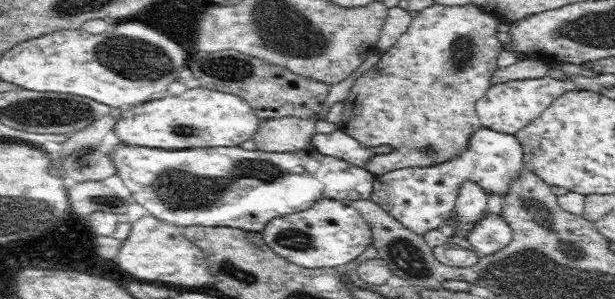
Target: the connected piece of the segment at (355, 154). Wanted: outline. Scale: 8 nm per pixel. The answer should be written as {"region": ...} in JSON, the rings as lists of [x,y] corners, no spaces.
{"region":[[[334,131],[328,134],[316,133],[311,138],[310,147],[318,151],[320,155],[346,160],[350,166],[362,168],[365,168],[365,164],[373,158],[374,154],[387,154],[393,151],[393,147],[389,144],[366,148],[360,140],[348,136],[344,131]]]}

